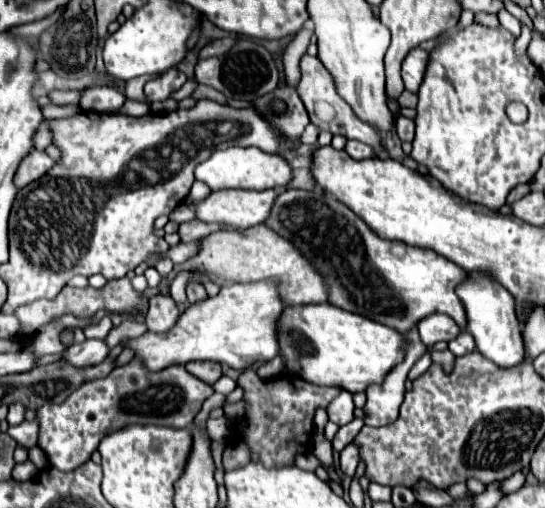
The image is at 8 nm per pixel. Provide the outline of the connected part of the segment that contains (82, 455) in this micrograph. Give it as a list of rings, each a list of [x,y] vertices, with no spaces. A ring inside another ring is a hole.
[[[136,357],[128,365],[116,367],[108,377],[86,381],[64,403],[42,405],[40,409],[36,409],[36,419],[40,425],[38,447],[46,453],[52,467],[56,467],[60,471],[72,471],[90,459],[90,455],[98,449],[98,443],[106,435],[110,435],[112,431],[118,431],[122,427],[128,427],[128,425],[164,425],[164,427],[176,427],[176,429],[188,427],[188,423],[192,423],[194,417],[198,415],[198,411],[202,409],[202,403],[212,393],[214,393],[214,389],[210,385],[204,385],[204,381],[190,375],[182,365],[172,365],[162,371],[152,373],[144,367],[140,357]]]

